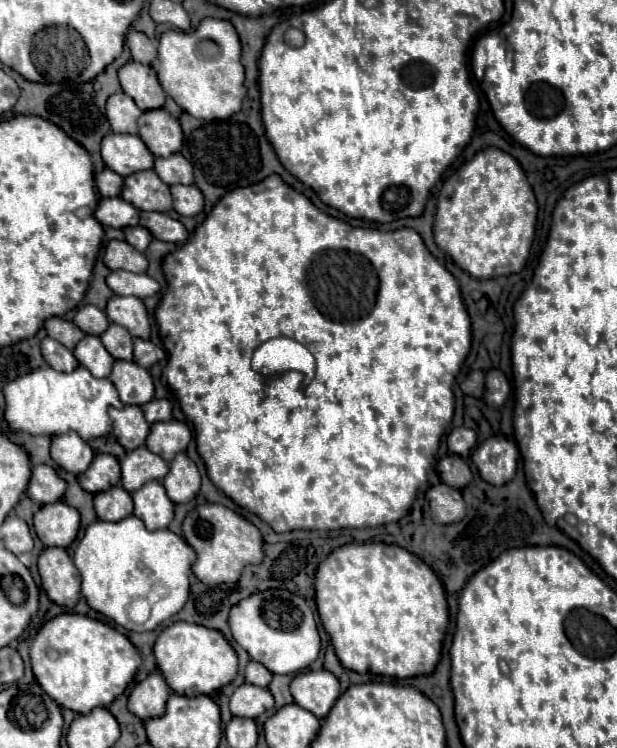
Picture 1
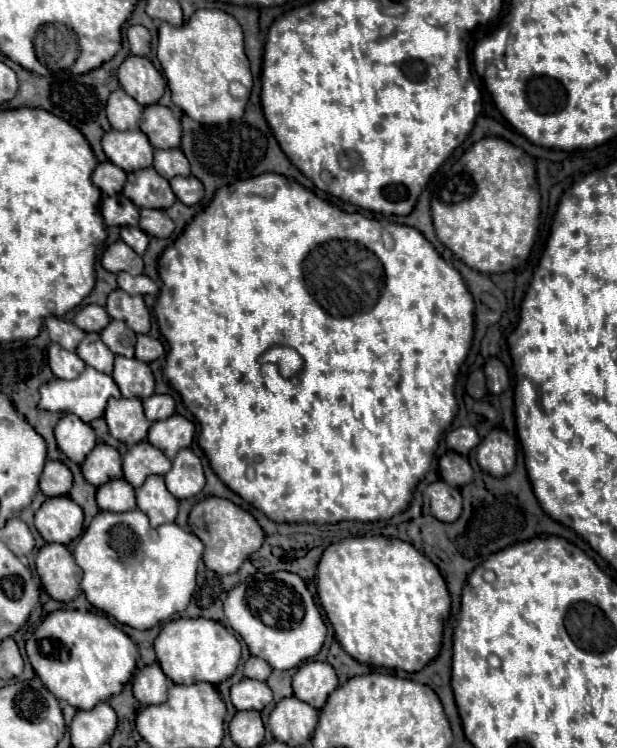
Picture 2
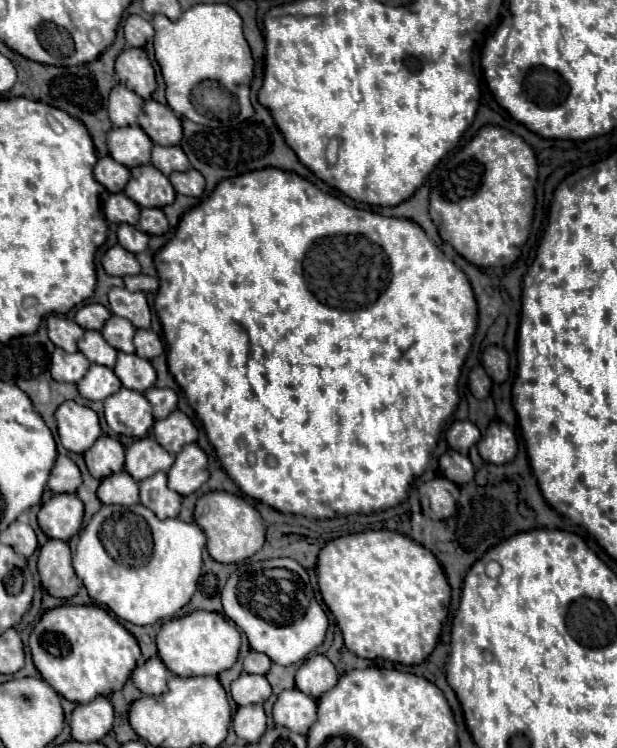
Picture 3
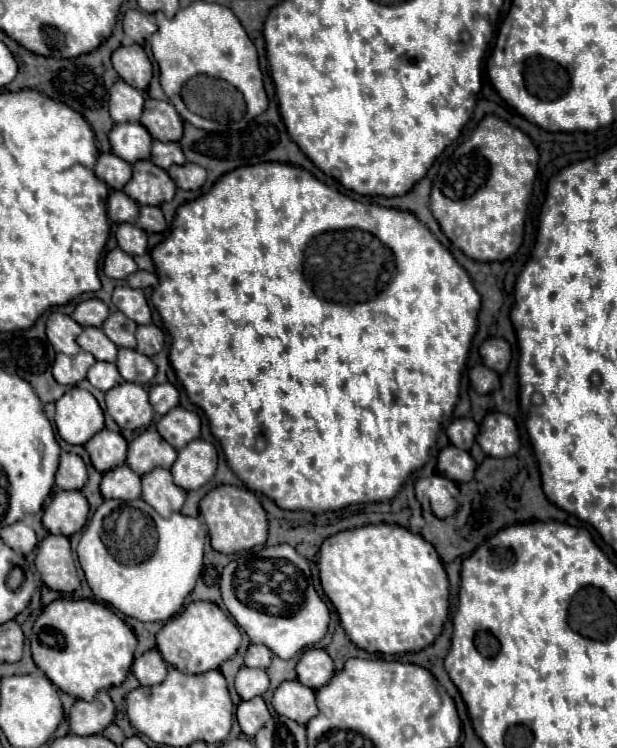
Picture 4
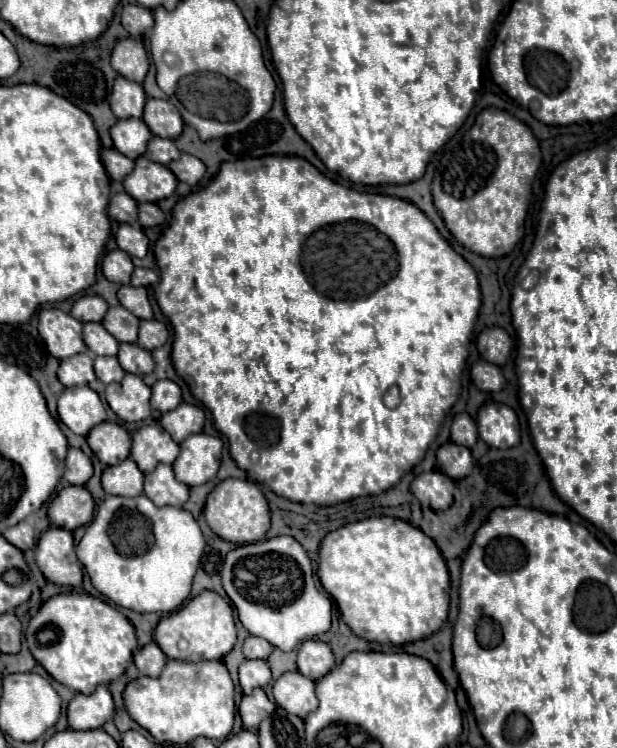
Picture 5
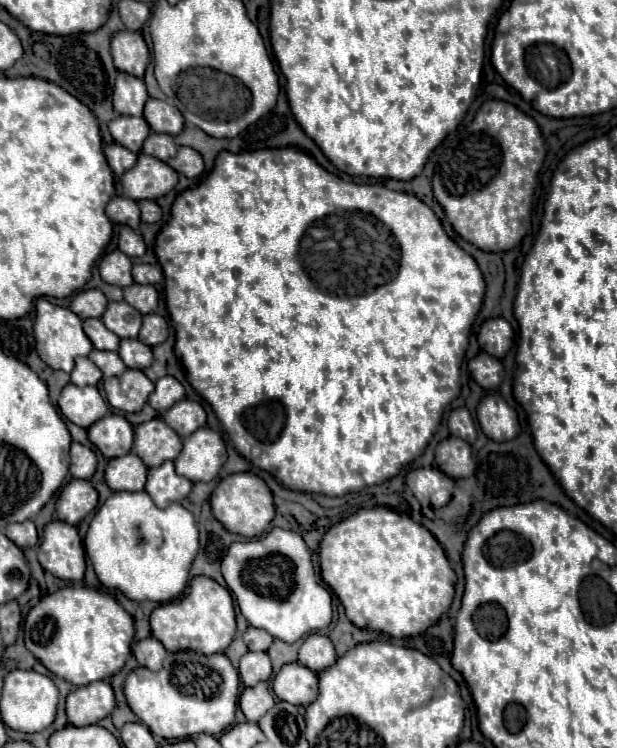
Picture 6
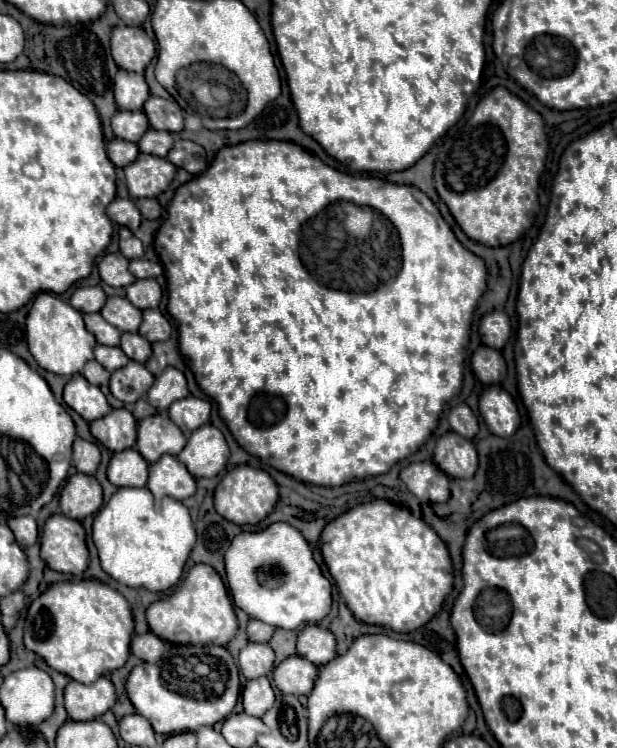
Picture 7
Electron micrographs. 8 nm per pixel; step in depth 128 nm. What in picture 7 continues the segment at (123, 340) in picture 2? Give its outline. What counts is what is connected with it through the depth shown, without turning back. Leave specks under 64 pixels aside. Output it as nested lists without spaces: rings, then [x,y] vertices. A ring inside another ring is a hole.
[[[120,296],[108,298],[100,314],[104,316],[106,322],[116,326],[120,332],[138,332],[138,326],[142,322],[142,310],[138,310],[126,298]]]

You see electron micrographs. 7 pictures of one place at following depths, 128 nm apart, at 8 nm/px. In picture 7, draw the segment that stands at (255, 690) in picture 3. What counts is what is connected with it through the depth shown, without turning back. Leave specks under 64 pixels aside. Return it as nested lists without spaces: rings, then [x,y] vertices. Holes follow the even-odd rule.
[[[248,644],[240,652],[240,672],[246,680],[254,680],[260,676],[266,676],[272,670],[274,664],[274,652],[268,644]]]

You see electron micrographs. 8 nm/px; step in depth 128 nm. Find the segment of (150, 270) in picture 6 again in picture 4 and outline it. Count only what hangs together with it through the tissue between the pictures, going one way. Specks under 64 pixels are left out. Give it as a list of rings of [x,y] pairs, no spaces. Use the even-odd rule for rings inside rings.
[[[144,270],[134,272],[126,280],[128,280],[128,286],[132,286],[132,288],[150,288],[150,286],[158,284],[158,276],[152,272],[144,272]]]

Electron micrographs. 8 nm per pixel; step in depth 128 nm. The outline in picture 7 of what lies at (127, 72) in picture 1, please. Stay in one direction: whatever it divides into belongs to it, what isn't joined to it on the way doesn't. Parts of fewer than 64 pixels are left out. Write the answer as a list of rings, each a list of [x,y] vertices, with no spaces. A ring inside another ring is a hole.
[[[120,24],[112,30],[110,36],[110,50],[114,62],[124,68],[138,74],[144,74],[144,68],[156,54],[154,42],[146,36],[142,28],[132,28],[126,24]]]

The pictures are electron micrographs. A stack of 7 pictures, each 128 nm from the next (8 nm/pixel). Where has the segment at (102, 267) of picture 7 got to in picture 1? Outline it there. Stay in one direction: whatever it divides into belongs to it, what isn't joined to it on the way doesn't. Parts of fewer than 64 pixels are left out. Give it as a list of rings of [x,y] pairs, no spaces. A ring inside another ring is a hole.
[[[112,240],[106,246],[104,264],[110,270],[122,268],[128,272],[146,272],[146,268],[148,268],[148,260],[144,258],[144,254],[140,254],[136,248],[132,248],[124,240]]]

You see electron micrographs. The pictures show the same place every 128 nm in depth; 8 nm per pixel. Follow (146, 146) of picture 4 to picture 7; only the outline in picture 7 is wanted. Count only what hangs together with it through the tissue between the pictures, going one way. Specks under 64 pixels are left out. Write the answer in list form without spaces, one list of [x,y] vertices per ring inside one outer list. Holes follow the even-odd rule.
[[[118,110],[112,118],[112,130],[116,134],[116,138],[128,140],[138,144],[138,140],[142,138],[142,134],[150,128],[148,118],[144,116],[144,112],[124,112]]]

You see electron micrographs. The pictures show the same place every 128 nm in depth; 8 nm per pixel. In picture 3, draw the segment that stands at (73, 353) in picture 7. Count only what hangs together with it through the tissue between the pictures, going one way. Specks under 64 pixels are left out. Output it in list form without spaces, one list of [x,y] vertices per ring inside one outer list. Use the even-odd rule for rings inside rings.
[[[48,316],[46,318],[46,326],[48,326],[48,336],[50,340],[62,348],[64,352],[76,352],[76,342],[78,338],[84,334],[84,330],[68,318],[60,318],[60,316]]]

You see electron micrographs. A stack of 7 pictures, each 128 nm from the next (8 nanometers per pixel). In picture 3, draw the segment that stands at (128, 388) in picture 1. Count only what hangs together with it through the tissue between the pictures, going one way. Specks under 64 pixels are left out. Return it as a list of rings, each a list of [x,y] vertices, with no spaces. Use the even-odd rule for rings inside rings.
[[[118,352],[114,374],[120,378],[124,388],[130,388],[136,392],[146,392],[156,382],[156,370],[152,368],[152,364],[136,354]]]

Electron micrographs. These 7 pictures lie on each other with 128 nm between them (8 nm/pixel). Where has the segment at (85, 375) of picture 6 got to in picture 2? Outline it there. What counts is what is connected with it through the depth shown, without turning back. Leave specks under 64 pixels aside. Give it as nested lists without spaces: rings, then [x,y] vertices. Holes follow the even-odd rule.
[[[50,344],[48,364],[50,364],[54,376],[64,378],[64,380],[74,380],[86,368],[86,364],[78,358],[76,352],[64,350],[60,344]]]

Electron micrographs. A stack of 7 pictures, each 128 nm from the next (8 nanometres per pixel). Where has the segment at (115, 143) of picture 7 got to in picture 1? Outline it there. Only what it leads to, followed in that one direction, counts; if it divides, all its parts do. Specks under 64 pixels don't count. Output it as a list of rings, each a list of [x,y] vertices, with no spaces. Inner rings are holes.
[[[102,170],[96,174],[96,188],[100,192],[100,196],[104,198],[112,198],[112,196],[120,196],[120,188],[122,188],[122,178],[112,172],[112,170]]]

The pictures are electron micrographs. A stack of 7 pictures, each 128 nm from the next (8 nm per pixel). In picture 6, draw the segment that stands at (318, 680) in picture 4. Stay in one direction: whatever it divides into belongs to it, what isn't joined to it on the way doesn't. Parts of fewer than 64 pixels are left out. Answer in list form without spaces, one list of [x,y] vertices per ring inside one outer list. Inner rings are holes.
[[[310,634],[300,650],[298,650],[298,662],[312,672],[322,672],[324,668],[330,668],[336,662],[336,652],[328,636]]]

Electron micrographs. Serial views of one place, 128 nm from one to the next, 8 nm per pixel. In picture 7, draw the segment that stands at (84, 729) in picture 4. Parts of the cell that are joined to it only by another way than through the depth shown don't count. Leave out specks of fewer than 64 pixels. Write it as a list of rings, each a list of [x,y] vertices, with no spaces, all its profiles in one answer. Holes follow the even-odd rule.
[[[100,676],[100,680],[90,686],[72,680],[64,690],[66,712],[76,722],[100,718],[114,706],[114,700],[114,684],[106,676]]]

